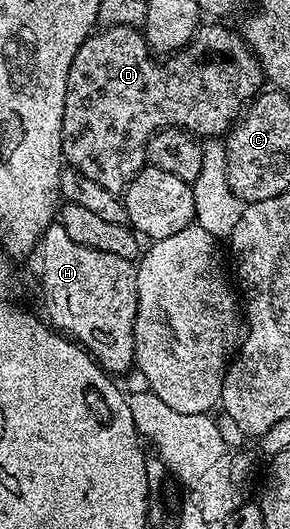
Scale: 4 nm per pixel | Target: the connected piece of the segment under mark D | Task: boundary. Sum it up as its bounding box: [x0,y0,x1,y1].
[61,22,266,194]

